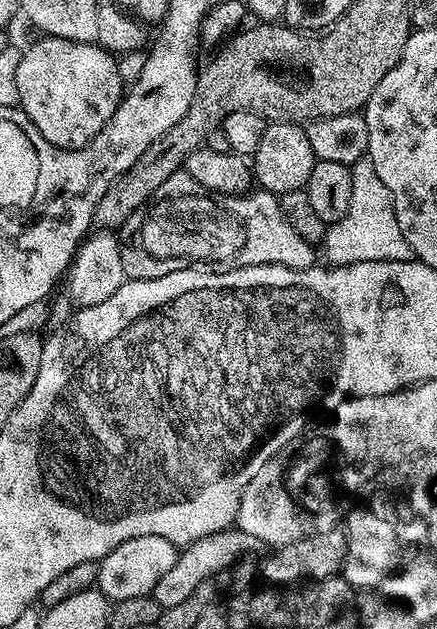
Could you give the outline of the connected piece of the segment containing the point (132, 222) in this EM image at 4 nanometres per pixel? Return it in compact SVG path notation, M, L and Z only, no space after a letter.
M184 171L171 175L159 191L145 206L143 211L132 213L125 220L125 224L119 230L121 254L125 264L126 278L134 281L162 277L168 273L174 273L180 269L192 269L194 267L216 267L218 270L242 269L252 265L282 265L288 269L312 269L319 253L315 250L314 242L303 239L281 210L281 202L272 193L258 192L257 210L252 213L249 209L236 209L233 205L220 205L218 198L191 175Z

